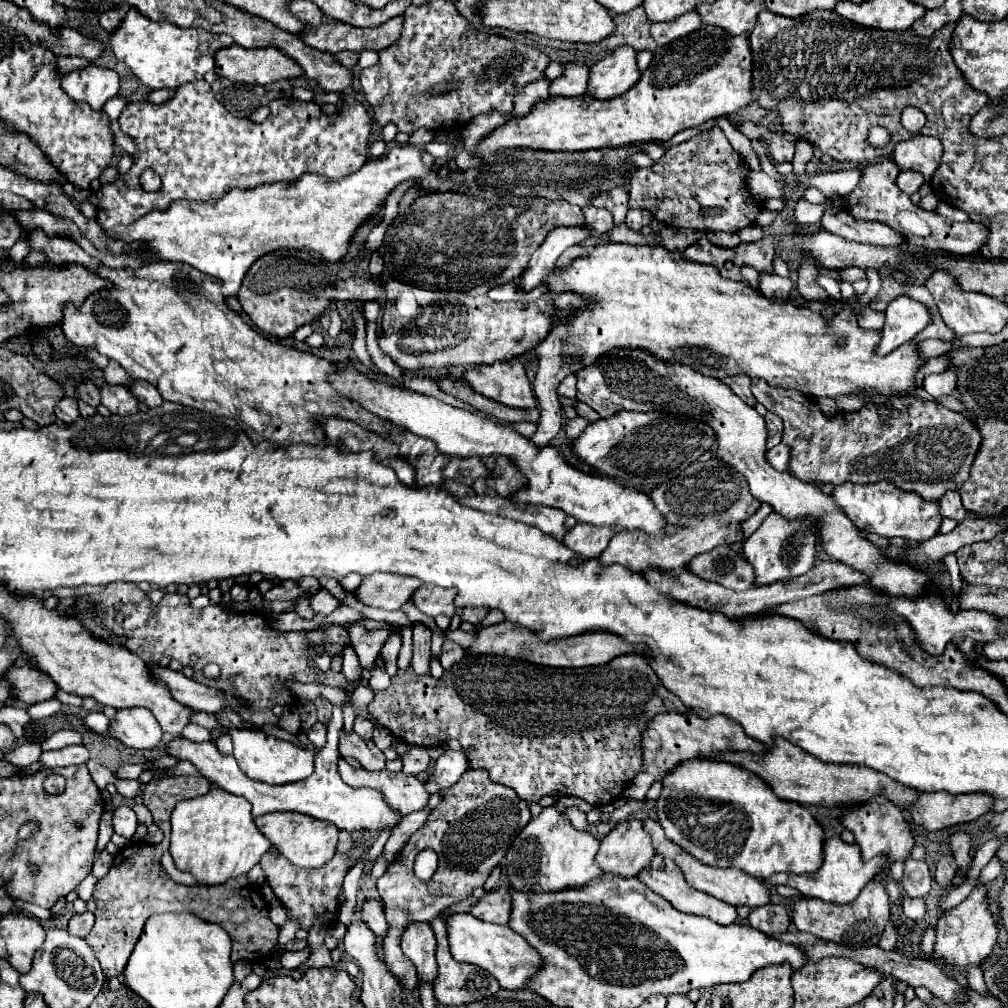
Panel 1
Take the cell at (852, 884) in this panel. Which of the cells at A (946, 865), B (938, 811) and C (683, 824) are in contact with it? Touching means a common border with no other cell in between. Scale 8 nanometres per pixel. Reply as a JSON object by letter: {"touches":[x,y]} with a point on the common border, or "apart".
{"A":"apart","B":"apart","C":{"touches":[801,873]}}

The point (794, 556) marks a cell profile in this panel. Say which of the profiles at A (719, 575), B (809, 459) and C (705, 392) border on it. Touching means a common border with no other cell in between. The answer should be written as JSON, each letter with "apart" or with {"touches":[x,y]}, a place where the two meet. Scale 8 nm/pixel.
{"A":{"touches":[751,565]},"B":"apart","C":{"touches":[788,519]}}

